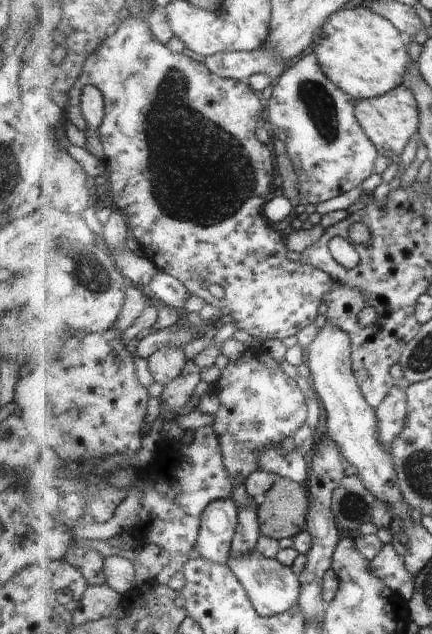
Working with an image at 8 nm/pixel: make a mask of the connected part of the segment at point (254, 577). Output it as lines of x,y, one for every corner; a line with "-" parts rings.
232,545
228,555
227,564
245,586
250,601
253,602
260,617
268,618
296,607
298,597
301,595
301,581
290,566
282,565
277,559
264,557
260,552
235,552
232,550

